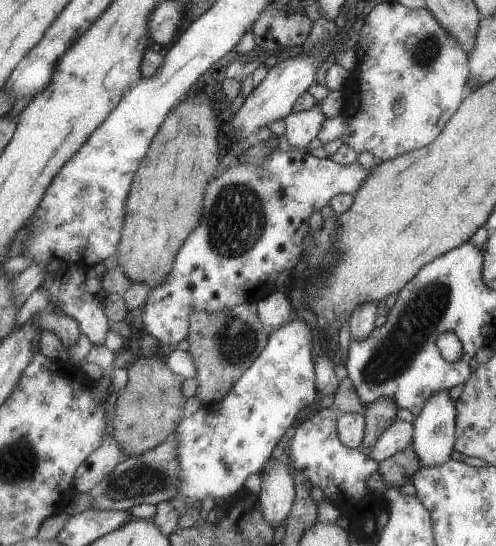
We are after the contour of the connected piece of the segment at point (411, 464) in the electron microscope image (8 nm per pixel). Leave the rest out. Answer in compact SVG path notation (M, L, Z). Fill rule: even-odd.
M411 443L405 451L399 451L386 462L381 462L378 474L389 485L399 488L410 483L421 467L421 459Z

